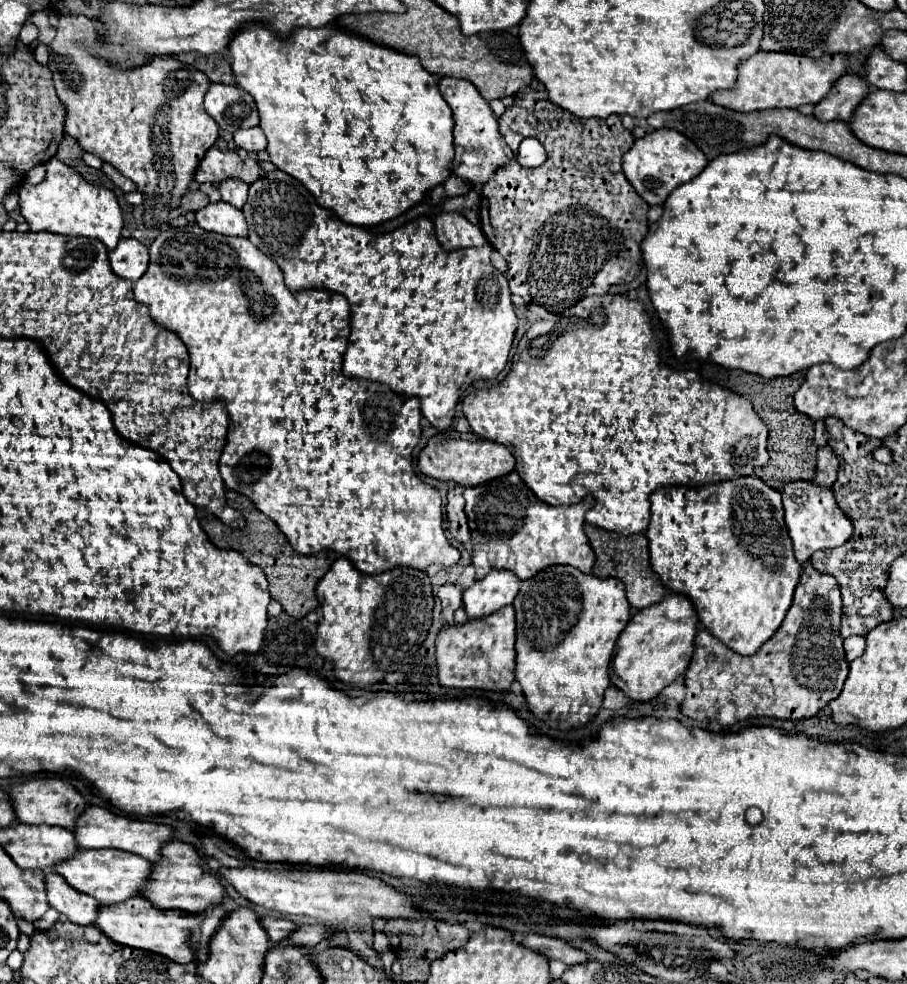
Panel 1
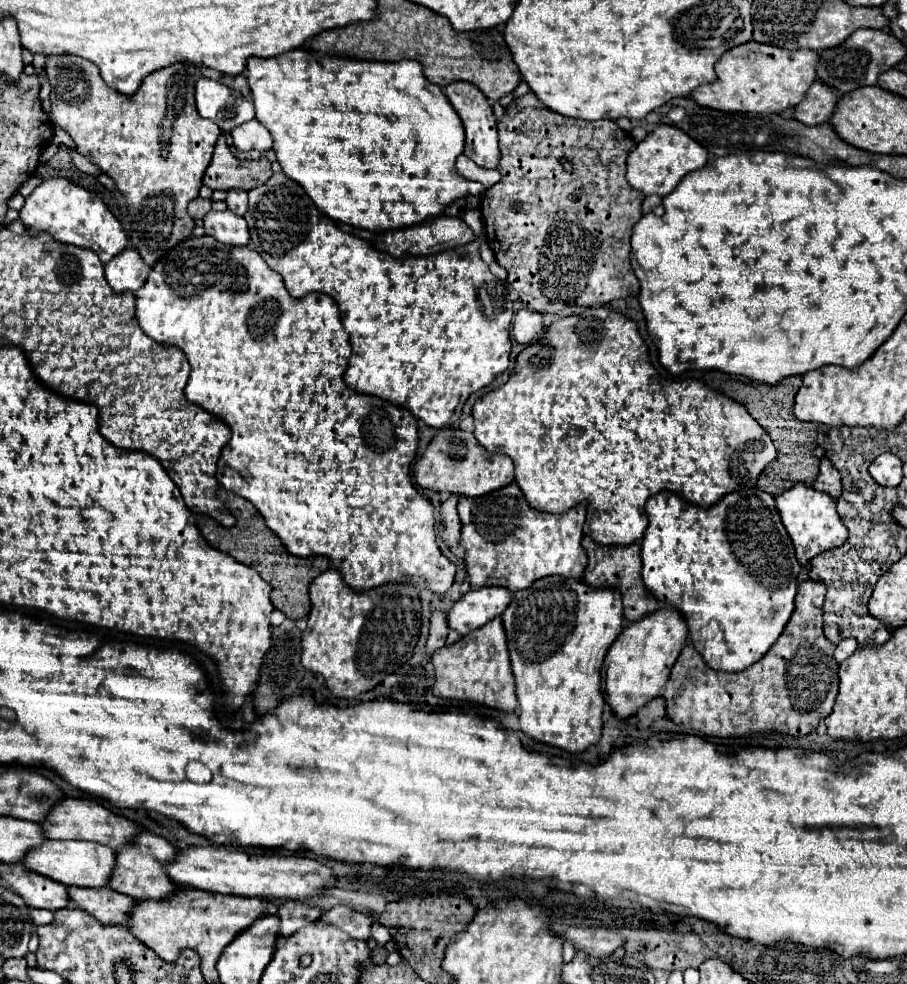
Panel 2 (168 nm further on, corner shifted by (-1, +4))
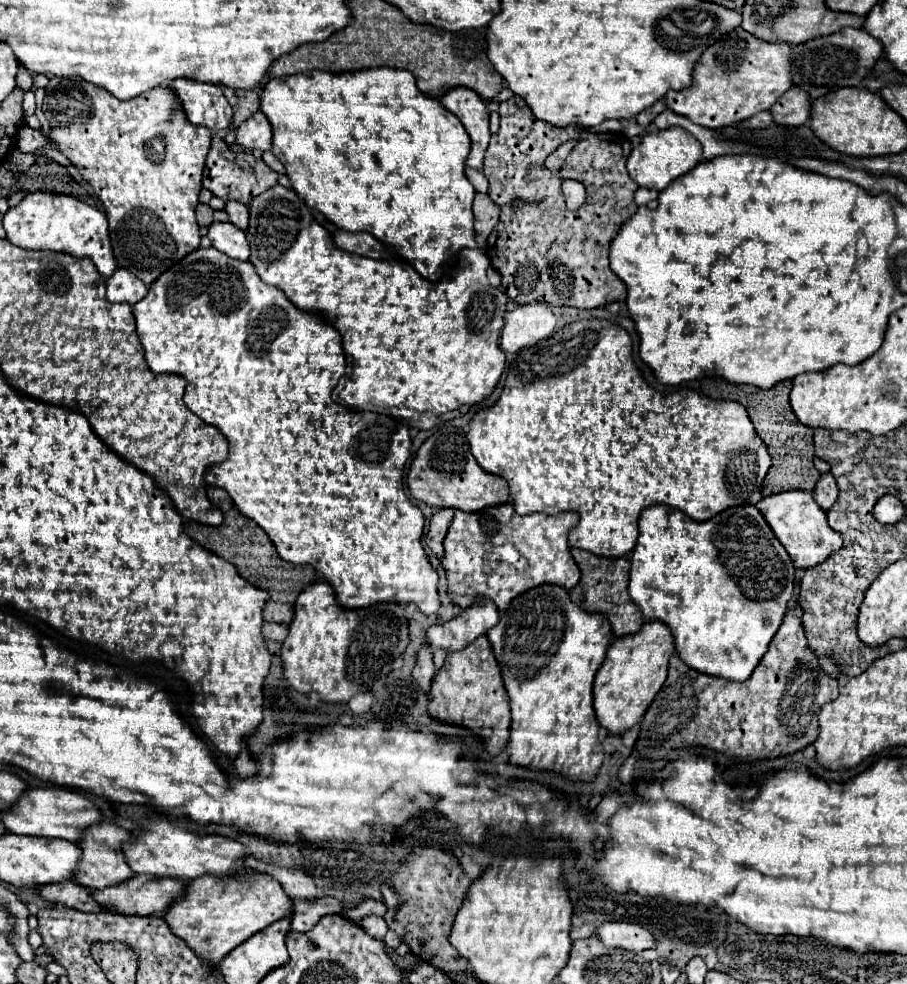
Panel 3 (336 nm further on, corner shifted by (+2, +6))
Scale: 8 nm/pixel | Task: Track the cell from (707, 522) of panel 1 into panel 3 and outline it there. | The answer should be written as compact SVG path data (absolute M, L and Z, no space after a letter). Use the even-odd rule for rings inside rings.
M652 505L652 507L642 511L638 531L640 531L640 535L638 535L636 547L632 549L632 555L630 555L630 581L628 581L630 585L628 585L628 593L632 597L632 603L640 607L640 611L644 613L644 617L648 621L662 621L664 625L670 627L672 637L674 637L674 645L676 645L676 653L688 667L692 667L696 671L702 671L706 675L722 677L722 679L730 679L730 681L748 679L752 675L752 671L756 669L756 665L760 663L762 655L766 653L772 637L776 635L776 631L778 631L778 627L782 623L782 617L786 613L788 601L792 597L792 591L794 591L794 565L792 565L788 553L784 551L784 547L780 545L780 541L774 537L772 529L764 521L764 517L760 515L760 511L754 505L732 507L732 509L726 509L726 511L718 513L710 521L698 523L698 521L692 521L682 511L672 509L668 505Z

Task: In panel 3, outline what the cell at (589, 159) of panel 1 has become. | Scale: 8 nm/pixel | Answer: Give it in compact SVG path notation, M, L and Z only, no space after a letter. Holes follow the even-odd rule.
M510 97L508 101L500 103L500 131L490 137L490 145L484 157L484 175L490 181L490 199L500 205L500 221L494 227L492 235L486 241L486 255L490 257L492 267L502 277L504 293L510 297L510 301L524 305L524 303L550 303L550 305L568 305L578 309L596 309L604 307L612 301L624 301L626 289L622 281L608 269L608 247L614 235L618 233L620 225L628 221L638 205L634 203L634 193L638 185L628 177L626 169L626 155L624 155L624 135L622 133L588 133L586 139L582 139L568 159L564 161L560 173L550 173L544 165L546 157L556 151L564 141L576 139L580 129L578 127L566 127L558 129L546 121L540 121L534 117L526 101L522 97ZM574 179L580 181L586 187L586 201L576 211L568 211L564 195L562 195L562 181ZM514 199L524 199L516 209L512 209Z

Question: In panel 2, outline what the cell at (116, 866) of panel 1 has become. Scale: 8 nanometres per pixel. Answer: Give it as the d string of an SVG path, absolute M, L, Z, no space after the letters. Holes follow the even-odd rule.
M47 839L37 851L29 851L29 855L23 859L23 865L29 871L45 875L63 885L101 889L101 887L107 887L107 883L111 879L111 871L115 869L115 859L117 859L117 853L99 843Z

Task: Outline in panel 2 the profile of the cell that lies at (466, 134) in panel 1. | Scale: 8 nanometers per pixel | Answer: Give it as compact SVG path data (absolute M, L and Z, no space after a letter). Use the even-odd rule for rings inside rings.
M455 81L449 83L445 87L445 95L451 101L451 105L455 107L457 115L463 121L465 127L465 155L475 161L479 167L485 169L497 169L497 163L501 159L501 149L499 149L499 135L497 135L497 119L493 115L493 109L487 101L487 97L473 85L467 81Z

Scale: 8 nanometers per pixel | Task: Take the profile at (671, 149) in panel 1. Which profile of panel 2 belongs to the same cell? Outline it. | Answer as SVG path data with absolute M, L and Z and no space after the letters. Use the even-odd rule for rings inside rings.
M657 125L627 157L627 181L631 187L643 191L645 195L669 195L677 183L691 171L705 167L707 151L695 143L687 133L671 125Z

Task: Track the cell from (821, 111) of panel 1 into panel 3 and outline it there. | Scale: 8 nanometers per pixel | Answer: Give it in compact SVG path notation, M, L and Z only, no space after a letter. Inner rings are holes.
M798 87L788 89L788 93L784 93L784 97L780 97L780 101L776 101L776 105L772 105L770 113L772 113L772 119L776 125L782 125L782 127L806 125L810 119L808 93Z

